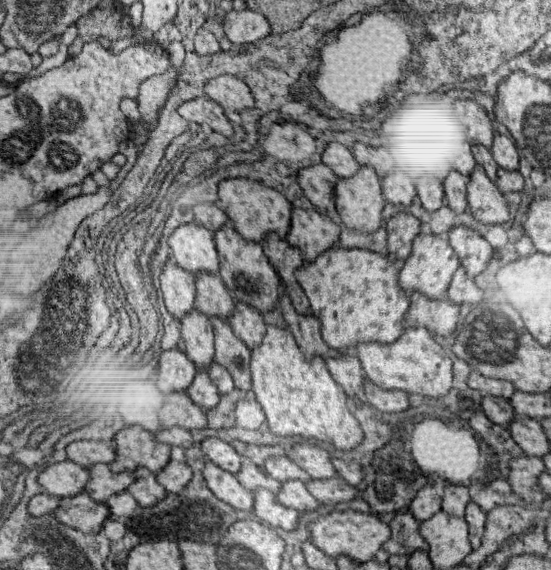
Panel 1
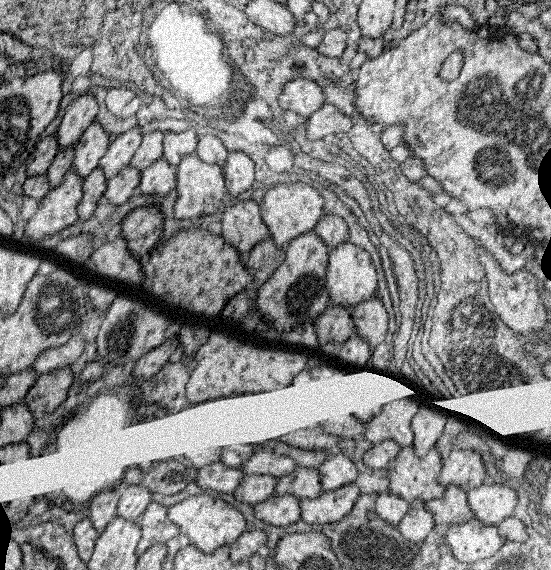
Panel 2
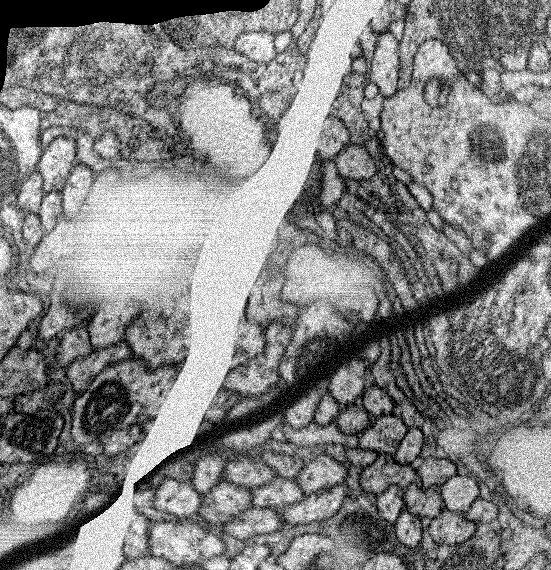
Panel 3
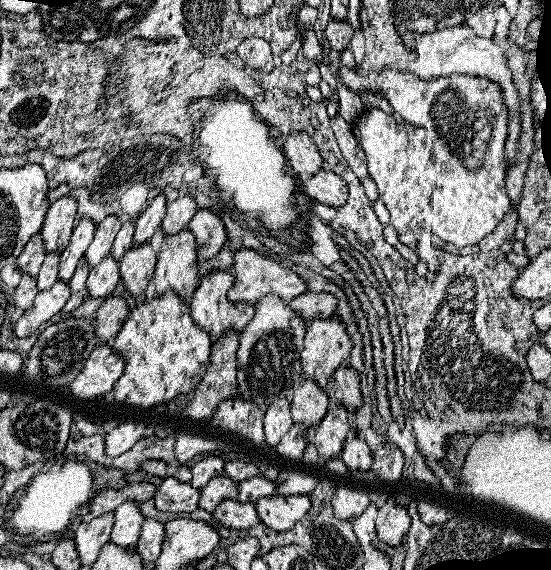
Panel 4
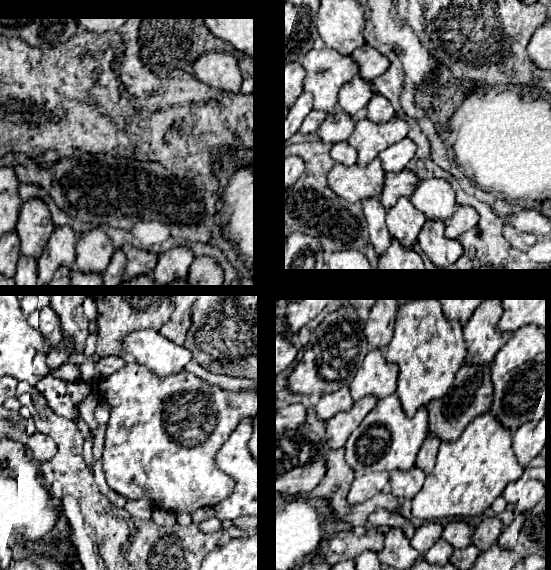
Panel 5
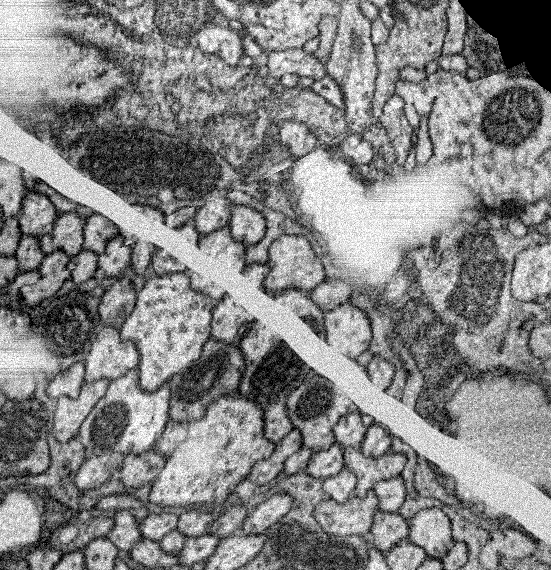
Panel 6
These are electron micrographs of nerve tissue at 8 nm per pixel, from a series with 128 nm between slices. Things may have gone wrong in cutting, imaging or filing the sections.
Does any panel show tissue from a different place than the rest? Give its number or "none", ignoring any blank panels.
none

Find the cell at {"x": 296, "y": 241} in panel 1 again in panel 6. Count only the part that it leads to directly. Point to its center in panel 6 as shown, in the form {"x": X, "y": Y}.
{"x": 232, "y": 319}

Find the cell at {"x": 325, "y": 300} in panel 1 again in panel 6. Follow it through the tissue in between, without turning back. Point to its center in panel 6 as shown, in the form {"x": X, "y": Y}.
{"x": 171, "y": 321}

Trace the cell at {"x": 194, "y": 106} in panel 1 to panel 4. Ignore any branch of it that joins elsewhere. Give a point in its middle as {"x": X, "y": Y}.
{"x": 331, "y": 189}

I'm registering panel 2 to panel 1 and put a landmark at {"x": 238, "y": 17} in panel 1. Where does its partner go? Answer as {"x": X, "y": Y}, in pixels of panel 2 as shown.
{"x": 289, "y": 8}

